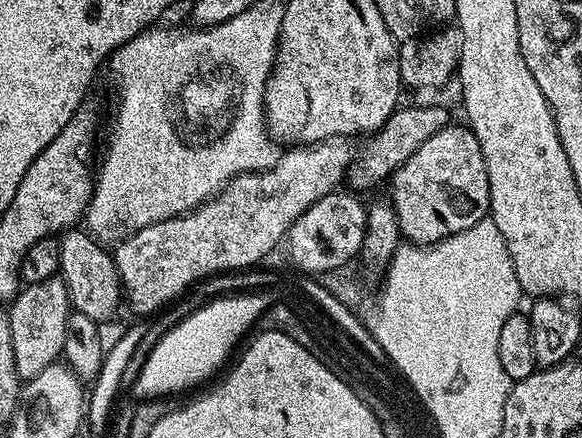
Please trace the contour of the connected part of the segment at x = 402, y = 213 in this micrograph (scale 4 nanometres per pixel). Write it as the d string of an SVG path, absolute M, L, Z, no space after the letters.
M449 123L445 129L438 131L402 167L398 167L390 178L390 198L400 225L400 235L405 242L413 245L437 245L447 237L458 235L480 221L490 213L490 179L486 159L482 155L482 147L467 124Z

